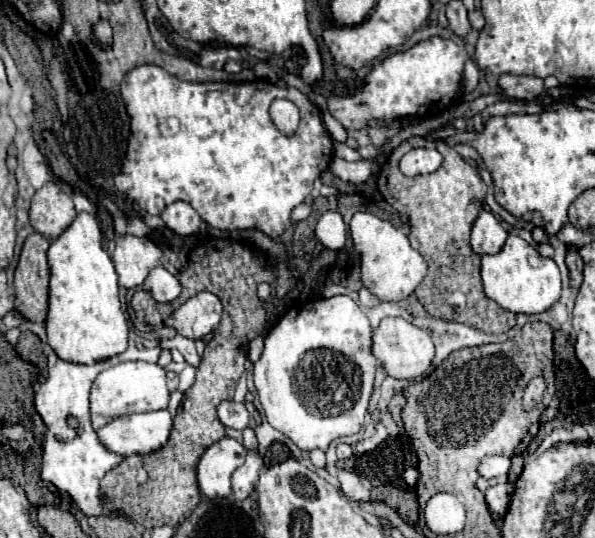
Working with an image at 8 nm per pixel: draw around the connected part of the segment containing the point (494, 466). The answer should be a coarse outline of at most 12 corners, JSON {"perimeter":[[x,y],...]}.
{"perimeter":[[485,456],[479,462],[479,476],[489,480],[507,476],[507,456]]}

